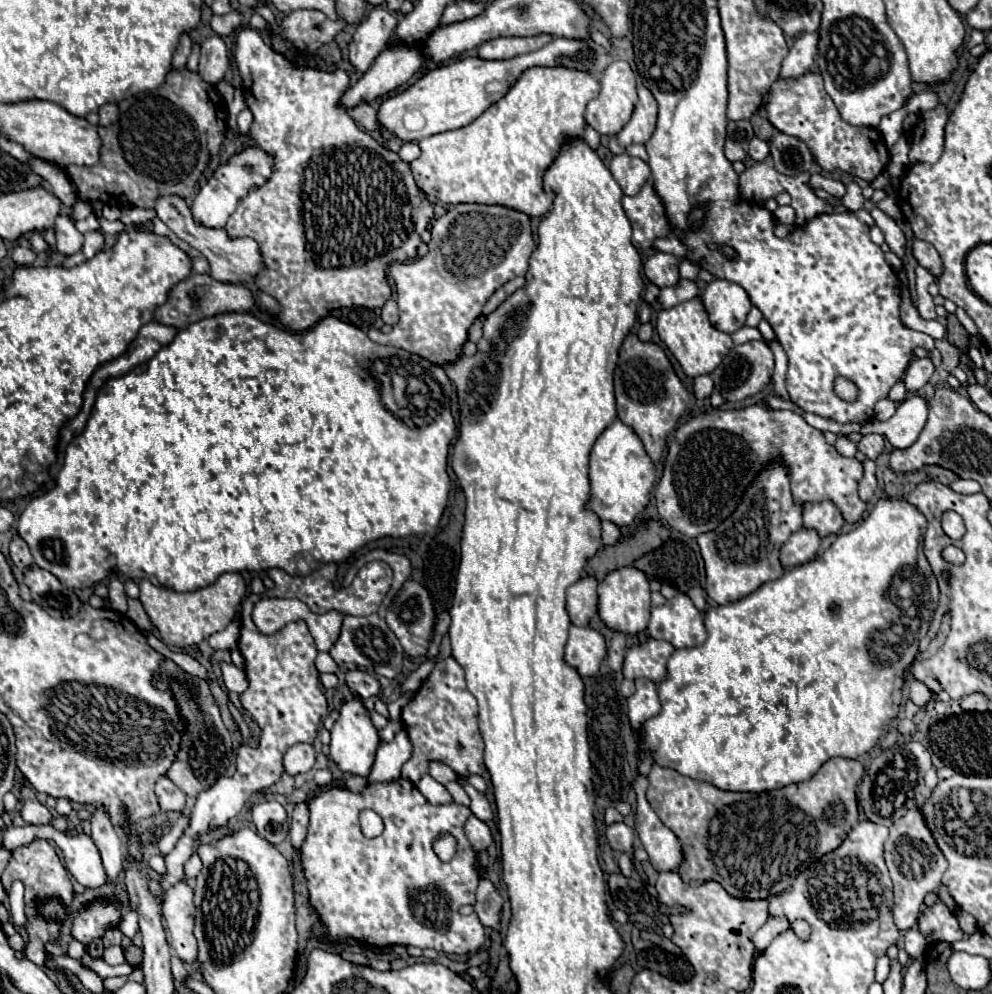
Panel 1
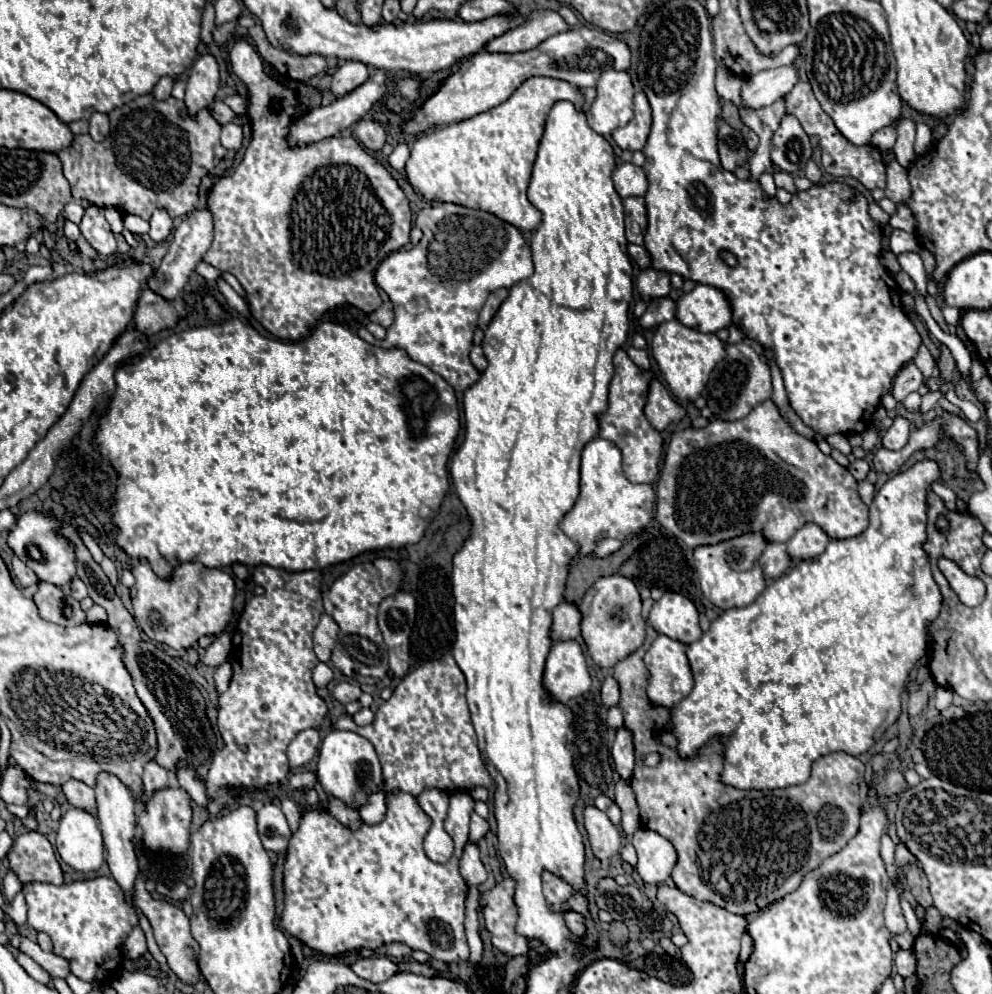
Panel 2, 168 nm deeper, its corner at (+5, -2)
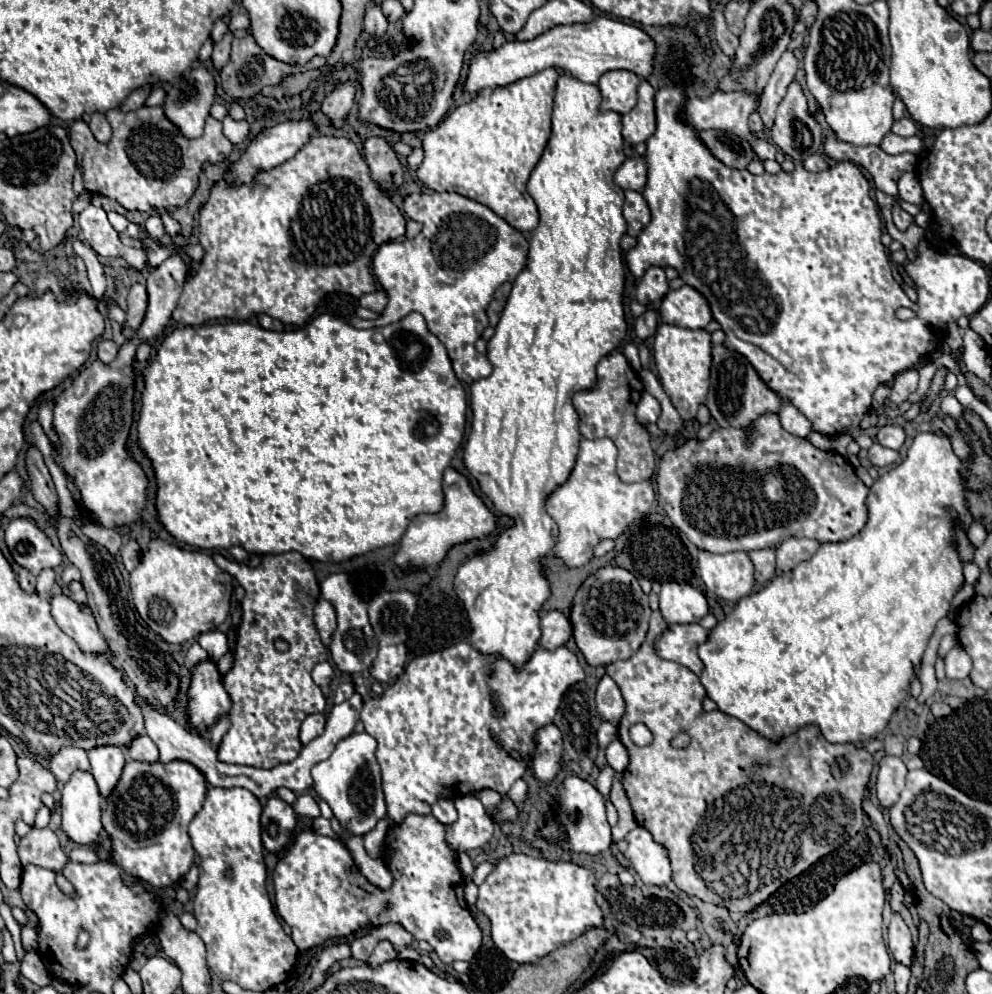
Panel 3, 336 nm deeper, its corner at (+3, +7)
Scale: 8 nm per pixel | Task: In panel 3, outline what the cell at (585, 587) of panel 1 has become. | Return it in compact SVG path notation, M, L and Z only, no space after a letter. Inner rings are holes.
M549 610L541 618L541 640L539 644L547 650L555 650L563 646L573 634L573 626L567 614L561 610Z

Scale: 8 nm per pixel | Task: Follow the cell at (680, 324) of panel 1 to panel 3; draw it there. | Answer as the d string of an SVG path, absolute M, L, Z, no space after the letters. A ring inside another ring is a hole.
M661 324L653 342L653 358L655 368L661 376L663 390L669 394L673 406L681 414L683 420L695 416L699 404L705 404L707 388L709 388L709 368L711 368L711 332L707 330L689 330L673 324Z

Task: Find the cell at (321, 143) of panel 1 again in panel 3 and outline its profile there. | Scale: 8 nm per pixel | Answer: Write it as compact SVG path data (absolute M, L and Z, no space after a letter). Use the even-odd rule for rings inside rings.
M315 136L309 140L309 144L305 144L291 160L271 168L271 170L263 170L259 172L249 184L227 184L225 178L217 180L209 192L207 202L201 208L201 216L199 216L199 240L205 248L205 260L201 262L201 268L197 270L197 274L189 276L179 300L179 306L173 312L173 318L179 324L185 326L199 326L205 324L209 320L217 320L217 318L227 318L227 320L247 320L259 312L281 320L283 324L291 324L291 326L305 326L305 322L313 316L319 300L329 294L329 292L345 292L351 294L355 298L375 292L375 278L371 274L371 260L375 250L391 240L397 240L401 236L405 236L405 218L399 212L399 208L393 204L393 200L387 196L387 192L371 178L369 166L363 160L363 156L359 154L359 148L355 146L353 140L343 138L343 136Z

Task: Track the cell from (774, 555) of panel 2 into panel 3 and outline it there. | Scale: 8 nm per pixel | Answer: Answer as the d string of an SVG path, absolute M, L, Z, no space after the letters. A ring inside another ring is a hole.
M775 548L753 550L749 556L751 556L753 566L755 566L755 580L759 584L769 582L775 576L775 572L777 572L777 566L775 566Z

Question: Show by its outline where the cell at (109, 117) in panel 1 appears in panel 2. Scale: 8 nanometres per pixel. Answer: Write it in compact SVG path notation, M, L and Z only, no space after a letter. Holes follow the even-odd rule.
M93 113L91 119L89 119L89 123L91 123L89 135L91 135L95 141L103 141L103 139L107 137L107 133L109 133L109 119L107 119L107 115L103 115L103 113Z

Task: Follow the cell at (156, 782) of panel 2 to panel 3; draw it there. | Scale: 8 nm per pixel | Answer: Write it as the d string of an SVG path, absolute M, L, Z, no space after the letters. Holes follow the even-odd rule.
M141 734L139 738L135 738L131 742L131 746L125 750L125 756L131 760L137 760L137 762L147 762L147 764L159 762L159 750L147 734Z

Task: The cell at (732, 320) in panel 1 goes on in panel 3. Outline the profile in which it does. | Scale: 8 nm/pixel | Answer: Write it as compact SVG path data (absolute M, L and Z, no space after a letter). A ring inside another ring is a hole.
M687 284L679 290L669 290L659 312L665 322L683 328L705 328L713 320L705 296Z

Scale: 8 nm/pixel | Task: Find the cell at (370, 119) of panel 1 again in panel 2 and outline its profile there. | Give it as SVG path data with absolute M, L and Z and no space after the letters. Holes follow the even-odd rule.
M359 121L353 129L355 139L369 151L381 151L385 145L385 129L375 121Z

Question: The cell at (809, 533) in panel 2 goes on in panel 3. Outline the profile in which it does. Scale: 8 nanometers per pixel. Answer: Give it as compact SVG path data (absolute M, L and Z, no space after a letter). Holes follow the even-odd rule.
M787 538L783 544L777 548L777 568L779 570L791 570L799 562L811 558L819 550L819 542L811 538Z

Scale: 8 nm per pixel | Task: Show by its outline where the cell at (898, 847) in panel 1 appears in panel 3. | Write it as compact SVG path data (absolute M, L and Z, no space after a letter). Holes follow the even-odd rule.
M893 912L889 918L889 926L887 926L887 944L889 944L889 952L891 956L901 962L911 966L913 960L913 940L911 940L911 932L905 924L905 920L901 918L901 914Z

